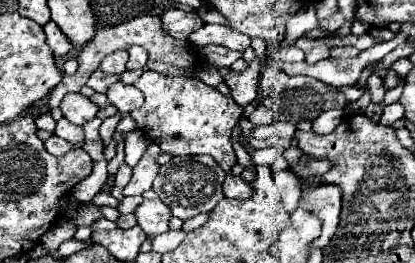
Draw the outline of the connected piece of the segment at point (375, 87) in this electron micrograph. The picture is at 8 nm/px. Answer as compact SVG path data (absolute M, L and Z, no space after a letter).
M372 74L372 76L368 78L366 86L370 88L370 94L372 94L372 102L376 102L376 104L384 102L384 94L386 94L386 90L384 90L384 86L382 86L382 80L378 78L378 74Z

